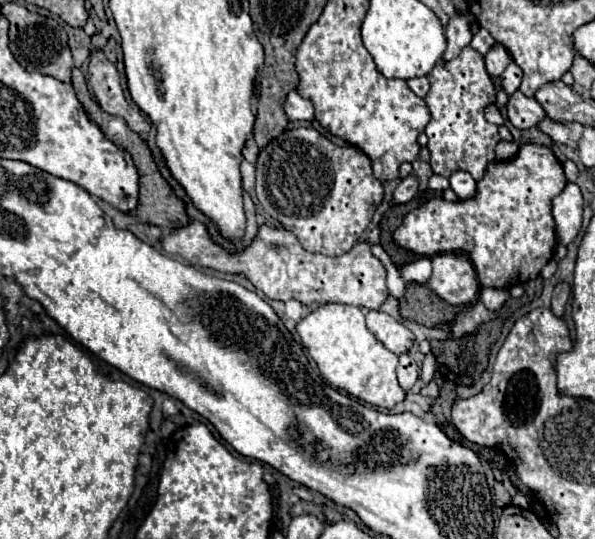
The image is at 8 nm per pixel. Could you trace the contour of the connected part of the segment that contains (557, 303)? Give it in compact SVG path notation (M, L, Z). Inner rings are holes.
M559 282L555 288L553 288L553 296L551 296L551 310L555 316L563 316L563 310L565 310L565 304L569 300L569 294L571 294L571 288L567 282Z

